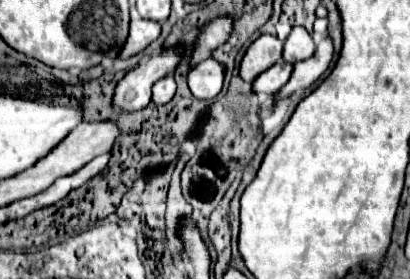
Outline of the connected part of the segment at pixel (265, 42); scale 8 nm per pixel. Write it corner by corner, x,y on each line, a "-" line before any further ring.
260,35
246,51
240,63
240,77
252,83
262,71
282,59
282,41
274,35

